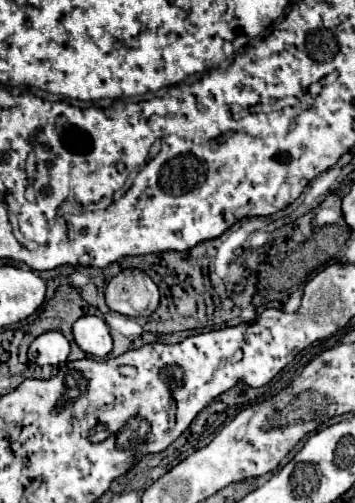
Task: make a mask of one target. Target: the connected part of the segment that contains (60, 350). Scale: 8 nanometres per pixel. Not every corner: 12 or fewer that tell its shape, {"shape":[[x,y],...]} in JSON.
{"shape":[[60,331],[36,337],[28,359],[40,367],[68,359],[70,343]]}

